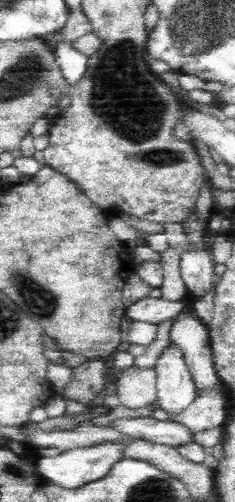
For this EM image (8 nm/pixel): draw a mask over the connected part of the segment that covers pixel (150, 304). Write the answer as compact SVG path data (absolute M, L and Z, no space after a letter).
M148 295L138 299L126 307L126 316L133 321L159 324L174 316L181 315L188 305L188 300L169 301L161 298L151 298Z

